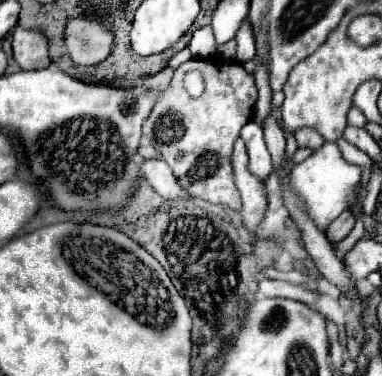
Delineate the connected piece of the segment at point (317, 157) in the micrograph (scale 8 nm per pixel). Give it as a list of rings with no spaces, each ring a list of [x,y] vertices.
[[[325,142],[321,148],[317,148],[311,154],[311,158],[307,158],[301,164],[293,166],[293,170],[291,170],[291,186],[305,200],[309,218],[321,230],[325,230],[343,210],[349,208],[349,204],[347,204],[349,192],[353,190],[353,186],[357,186],[361,182],[361,174],[363,174],[361,166],[349,164],[341,156],[341,150],[337,148],[335,142]]]

